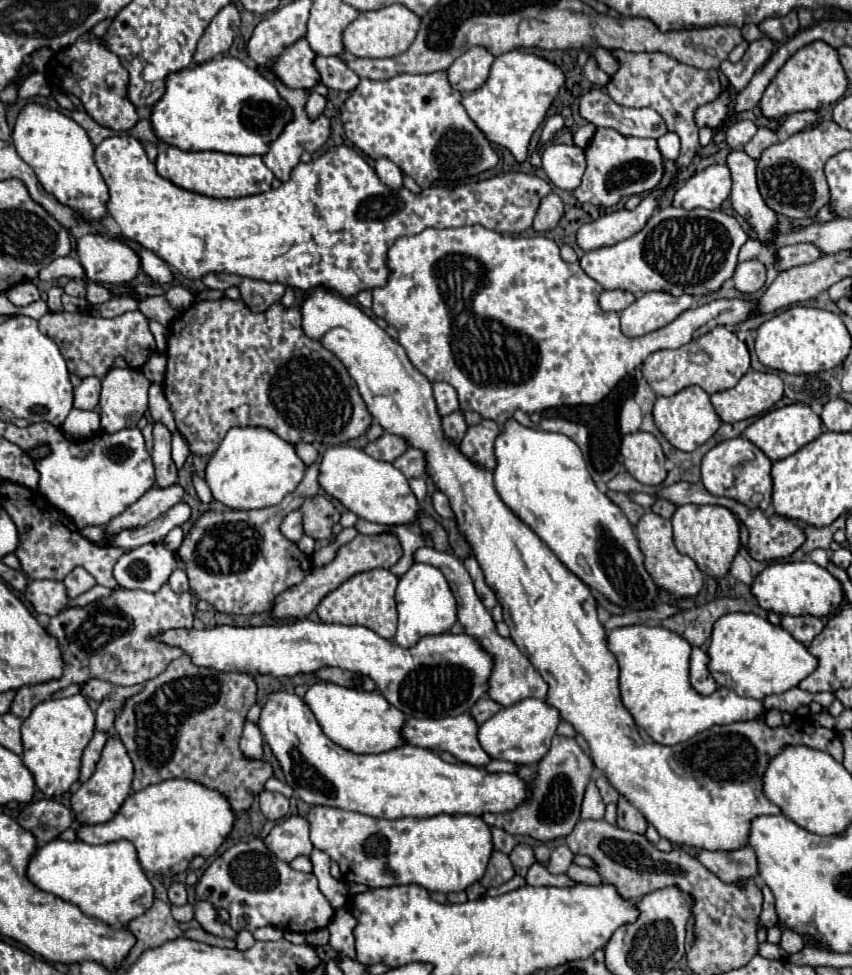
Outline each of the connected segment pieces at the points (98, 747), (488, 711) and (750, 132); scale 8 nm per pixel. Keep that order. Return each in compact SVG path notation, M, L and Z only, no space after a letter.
M96 731L96 733L94 733L92 741L88 743L88 747L84 749L84 755L82 755L80 783L88 781L88 779L90 779L90 775L94 773L96 763L98 763L98 759L100 759L102 749L104 749L104 745L106 745L106 741L108 741L108 739L110 739L110 733L106 733L106 731Z
M484 695L474 707L472 707L472 717L476 719L476 723L484 723L484 721L488 721L494 713L498 713L502 709L502 705L500 703L496 703L496 701L492 701L488 695Z
M738 121L728 127L726 143L730 149L738 149L738 147L746 145L754 137L754 133L756 133L756 125L752 121Z

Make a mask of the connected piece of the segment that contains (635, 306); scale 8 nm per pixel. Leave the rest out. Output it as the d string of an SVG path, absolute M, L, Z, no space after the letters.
M646 293L620 313L622 333L626 337L642 337L672 323L678 315L692 307L694 297L672 297L670 293Z

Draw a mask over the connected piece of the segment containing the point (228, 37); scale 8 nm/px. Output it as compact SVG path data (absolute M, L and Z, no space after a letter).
M230 3L212 19L208 29L204 31L194 53L194 63L200 65L200 63L210 61L212 57L226 53L234 43L234 35L236 35L234 25L240 25L240 13Z

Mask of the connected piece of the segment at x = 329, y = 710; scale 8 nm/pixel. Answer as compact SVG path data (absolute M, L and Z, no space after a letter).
M314 683L306 695L304 703L316 715L322 731L340 747L354 753L384 753L400 745L406 745L402 729L406 725L406 715L390 705L378 691L356 691L340 687L336 683Z

